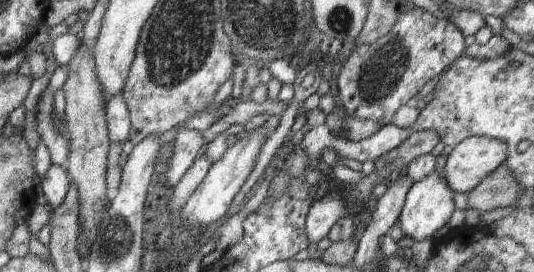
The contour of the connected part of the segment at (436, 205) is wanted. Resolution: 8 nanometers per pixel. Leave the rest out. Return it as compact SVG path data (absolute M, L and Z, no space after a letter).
M434 171L417 182L413 182L405 197L404 206L399 215L399 224L402 231L413 240L430 238L442 229L450 221L452 212L455 210L454 190L450 189L444 175Z

